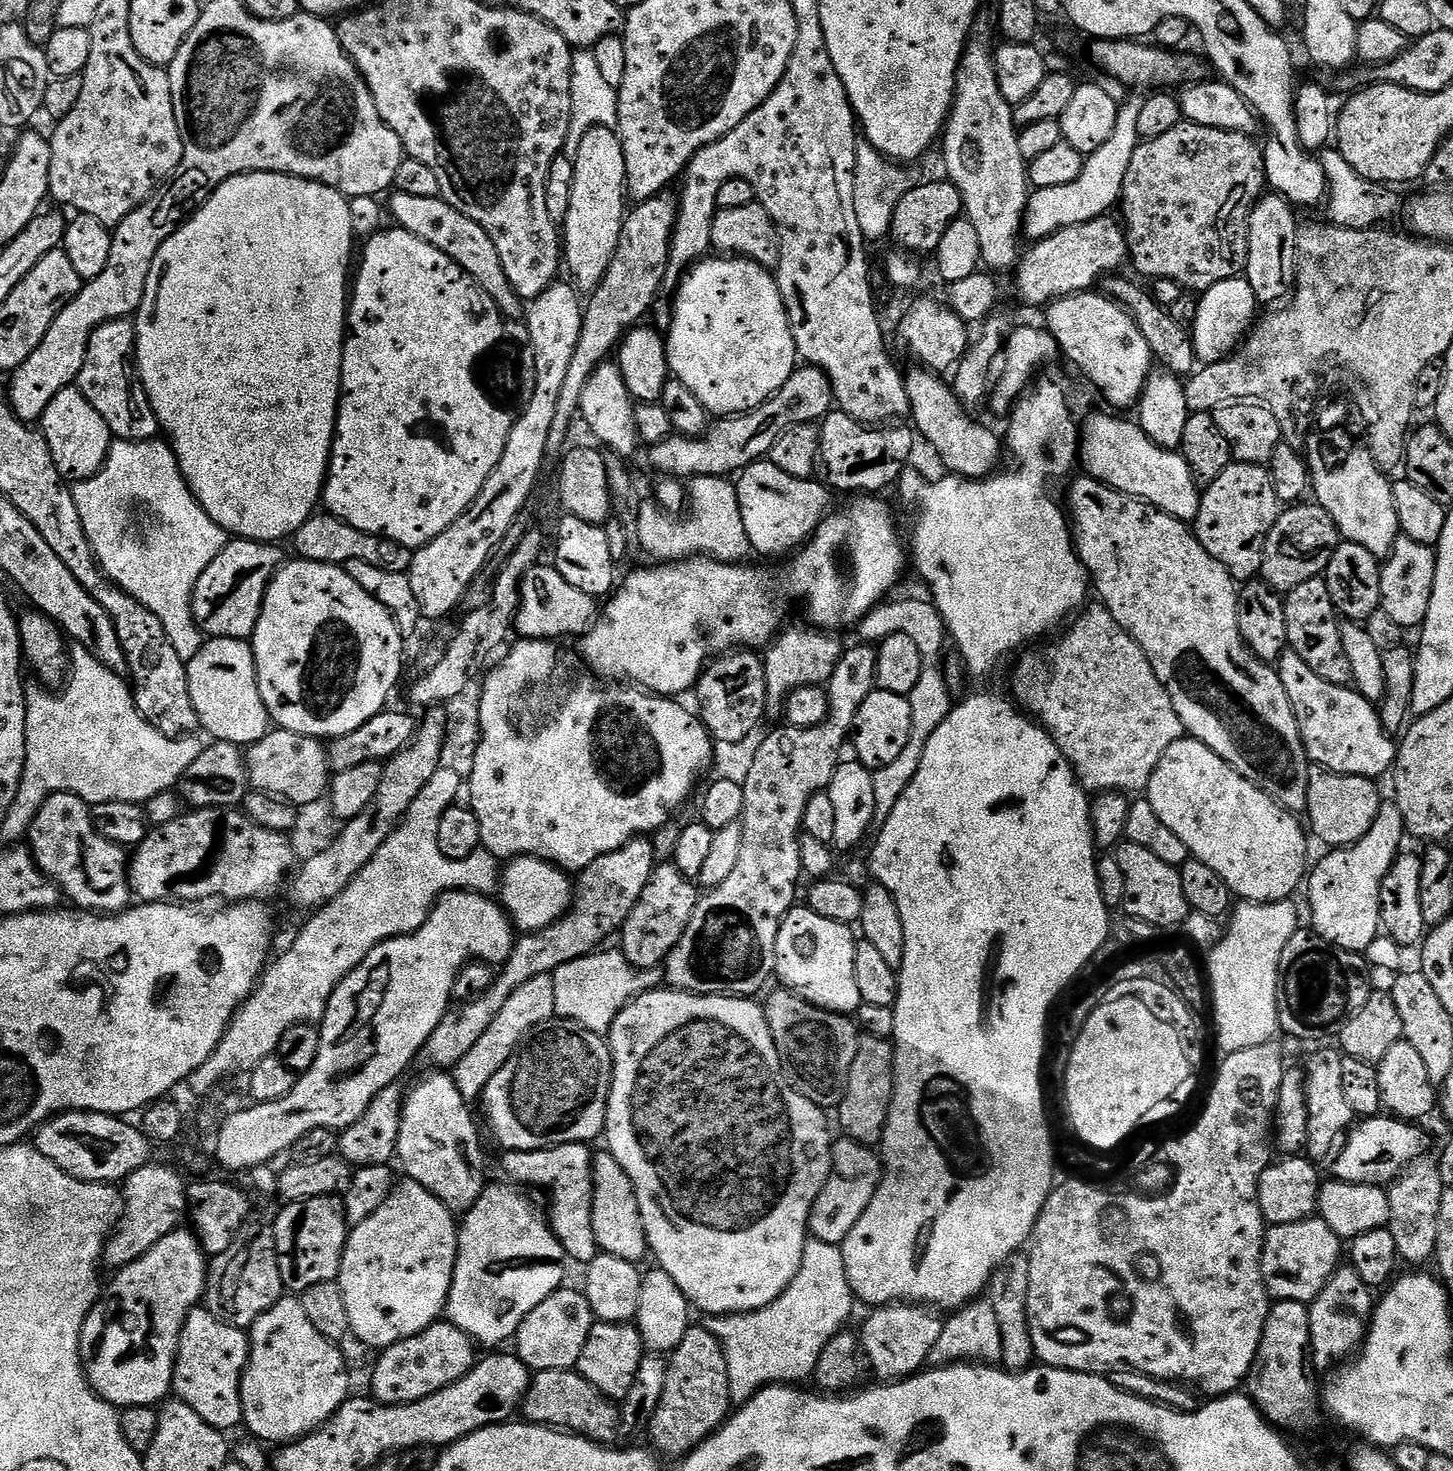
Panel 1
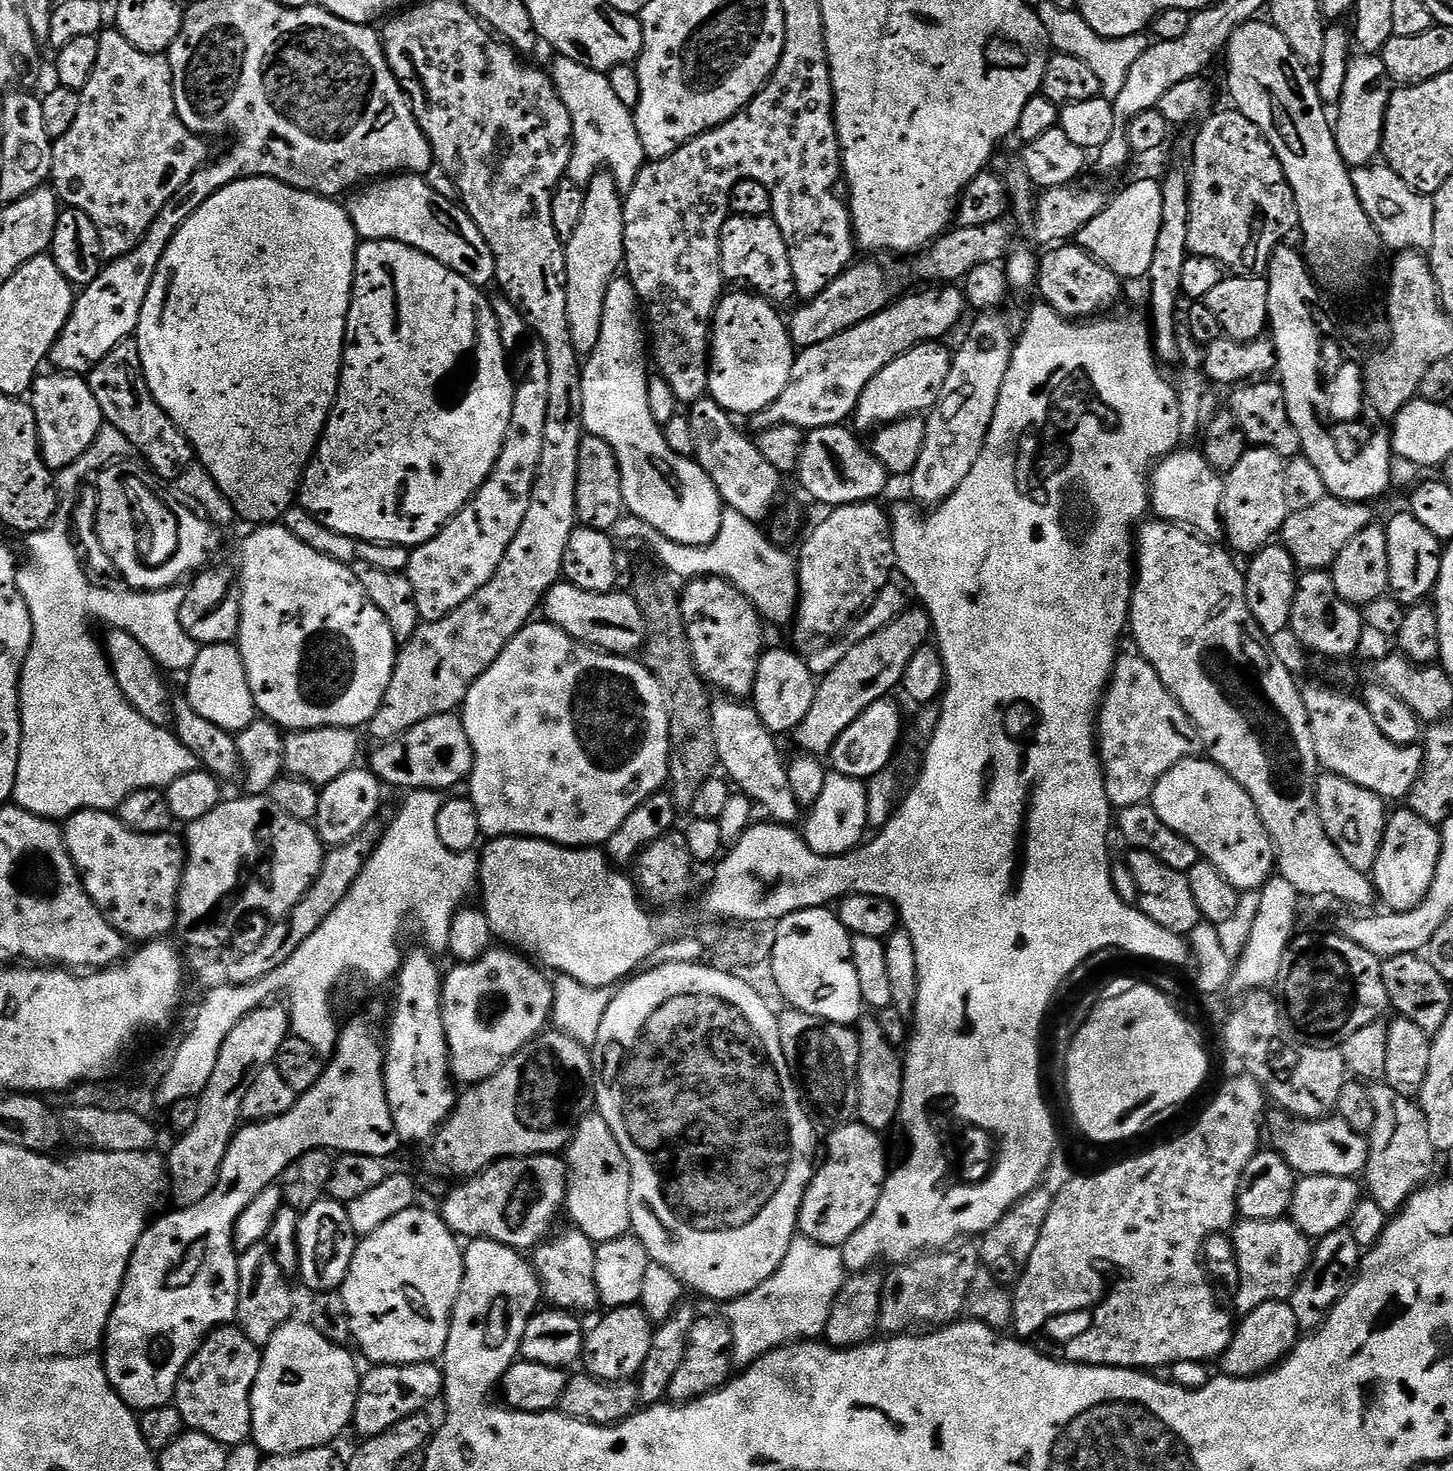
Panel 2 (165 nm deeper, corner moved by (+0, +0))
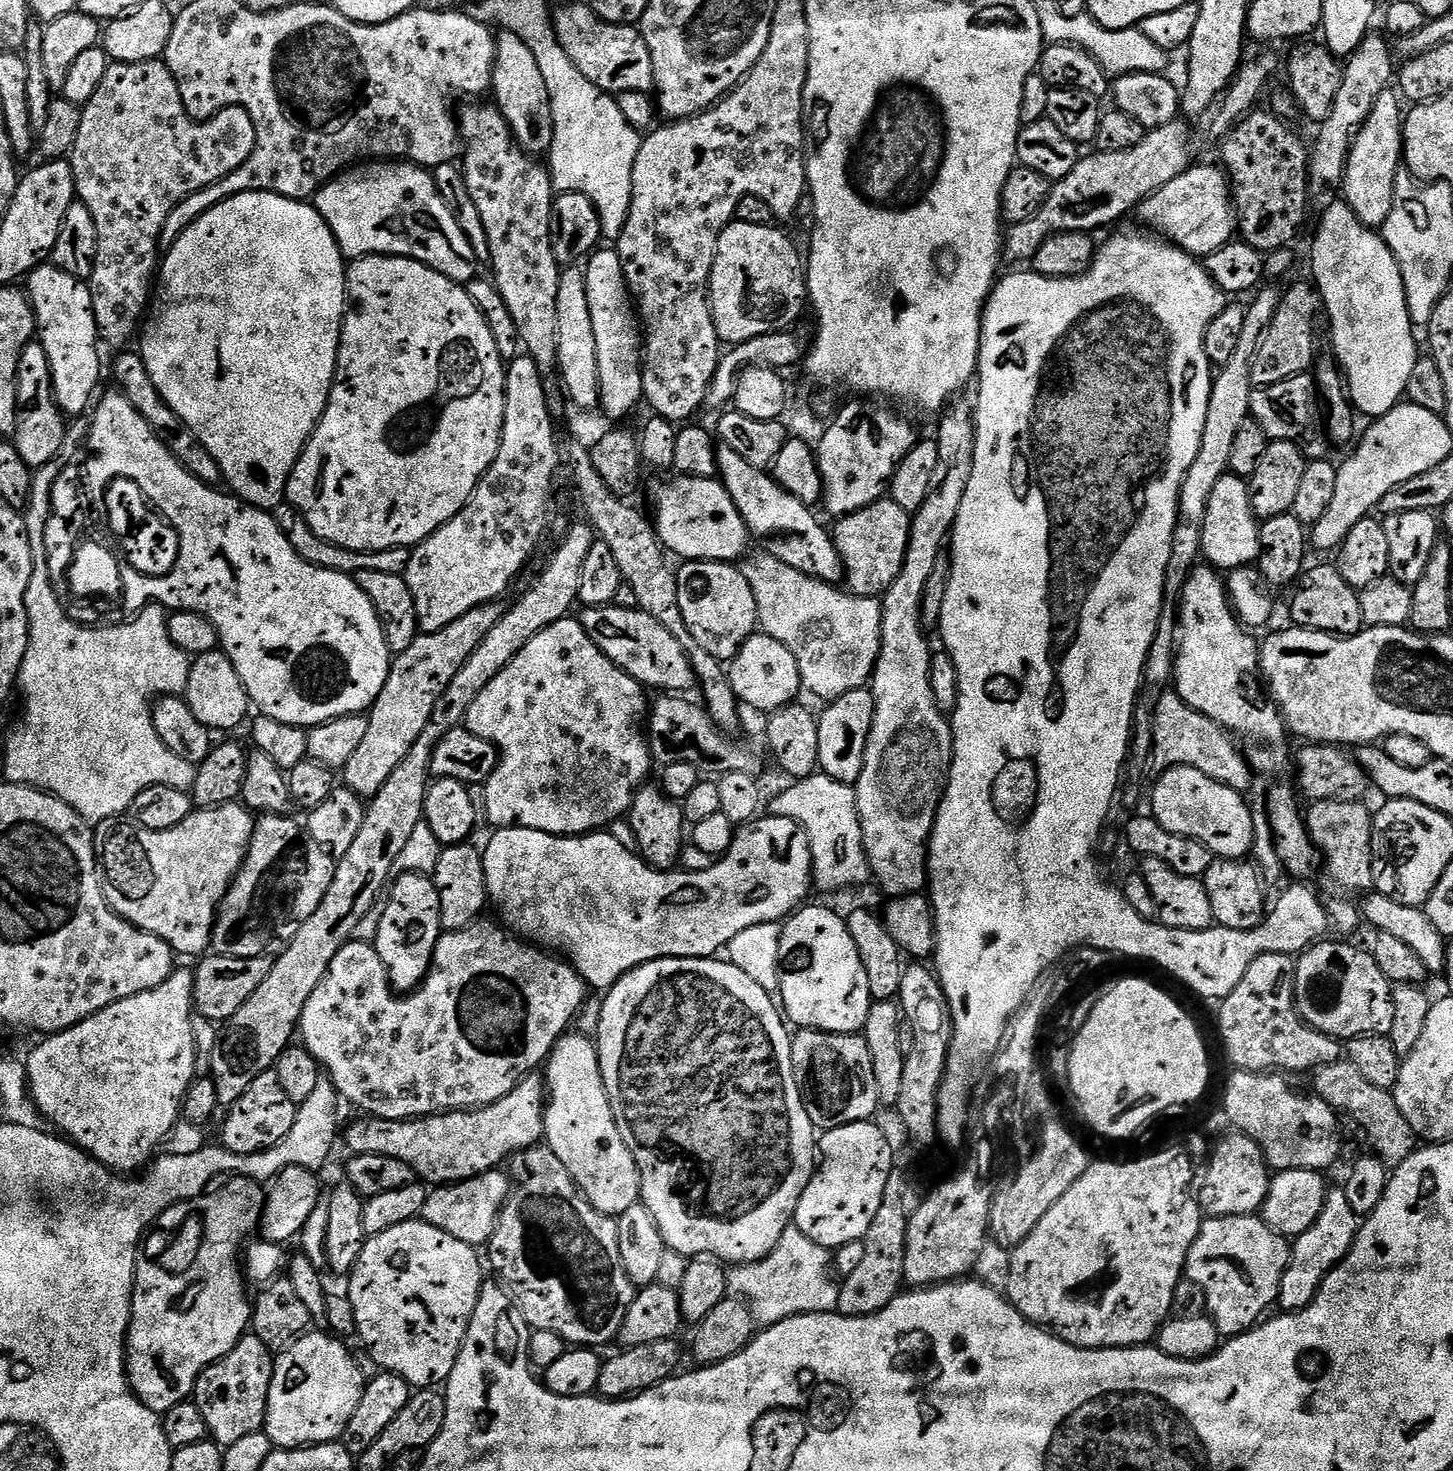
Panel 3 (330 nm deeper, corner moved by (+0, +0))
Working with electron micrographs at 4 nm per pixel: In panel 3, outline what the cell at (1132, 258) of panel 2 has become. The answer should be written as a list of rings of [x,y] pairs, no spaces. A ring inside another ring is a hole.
[[[1208,164],[1202,165],[1201,168],[1196,167],[1189,166],[1182,175],[1174,178],[1174,182],[1166,182],[1162,190],[1147,196],[1140,203],[1138,215],[1140,215],[1141,222],[1145,224],[1141,224],[1145,229],[1159,234],[1163,239],[1182,249],[1183,252],[1203,258],[1214,254],[1214,250],[1222,250],[1222,246],[1226,246],[1237,235],[1238,217],[1234,207],[1234,192],[1230,187],[1228,173],[1223,167],[1211,168]]]

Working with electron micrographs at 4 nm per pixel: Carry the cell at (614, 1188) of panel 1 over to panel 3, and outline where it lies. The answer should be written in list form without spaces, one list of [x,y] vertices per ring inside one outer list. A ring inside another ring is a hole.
[[[587,1035],[561,1036],[546,1061],[547,1068],[546,1084],[550,1089],[544,1109],[544,1140],[547,1147],[551,1148],[562,1162],[562,1166],[566,1166],[568,1173],[576,1179],[577,1186],[583,1190],[588,1201],[596,1209],[606,1216],[619,1218],[626,1210],[630,1210],[630,1206],[641,1203],[640,1171],[634,1162],[634,1154],[626,1146],[626,1142],[622,1142],[622,1134],[618,1134],[614,1110],[606,1094],[600,1069],[600,1056],[596,1052],[595,1043]]]

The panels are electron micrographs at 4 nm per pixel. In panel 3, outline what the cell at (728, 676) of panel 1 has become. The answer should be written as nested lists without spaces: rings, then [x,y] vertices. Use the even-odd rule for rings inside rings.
[[[690,560],[675,569],[678,607],[694,639],[721,662],[731,662],[758,628],[758,606],[750,582],[735,563],[723,560]]]

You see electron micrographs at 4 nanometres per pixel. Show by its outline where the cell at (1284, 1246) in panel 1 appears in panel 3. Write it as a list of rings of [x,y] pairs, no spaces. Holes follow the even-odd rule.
[[[1259,1215],[1214,1216],[1201,1223],[1198,1238],[1194,1246],[1190,1246],[1184,1271],[1187,1279],[1192,1279],[1200,1287],[1200,1292],[1208,1303],[1207,1315],[1212,1317],[1216,1331],[1221,1337],[1241,1336],[1243,1332],[1249,1332],[1261,1323],[1265,1315],[1263,1312],[1278,1301],[1278,1286],[1282,1286],[1282,1274],[1286,1274],[1291,1253],[1289,1237],[1280,1236]]]

